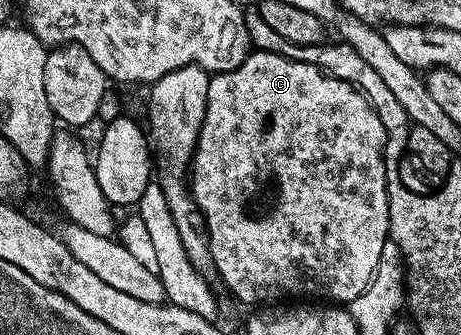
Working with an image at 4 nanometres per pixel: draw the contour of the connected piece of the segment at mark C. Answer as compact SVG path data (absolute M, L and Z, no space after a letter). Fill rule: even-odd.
M252 50L248 52L245 62L241 62L241 66L211 76L205 122L201 126L195 156L189 165L191 196L207 227L207 248L211 251L211 260L224 284L241 303L267 306L270 300L316 296L319 302L338 302L347 306L367 289L377 270L377 262L381 262L381 250L385 250L385 242L391 231L384 156L386 138L387 131L367 97L349 82L327 75L324 69L315 64L290 60L281 54Z

